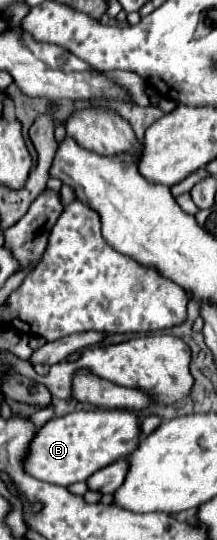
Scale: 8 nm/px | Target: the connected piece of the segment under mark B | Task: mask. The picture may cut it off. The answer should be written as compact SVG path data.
M123 408L79 410L61 418L53 418L45 426L41 426L29 446L25 470L43 482L71 486L75 482L87 480L93 472L131 456L139 442L141 424L137 412Z

